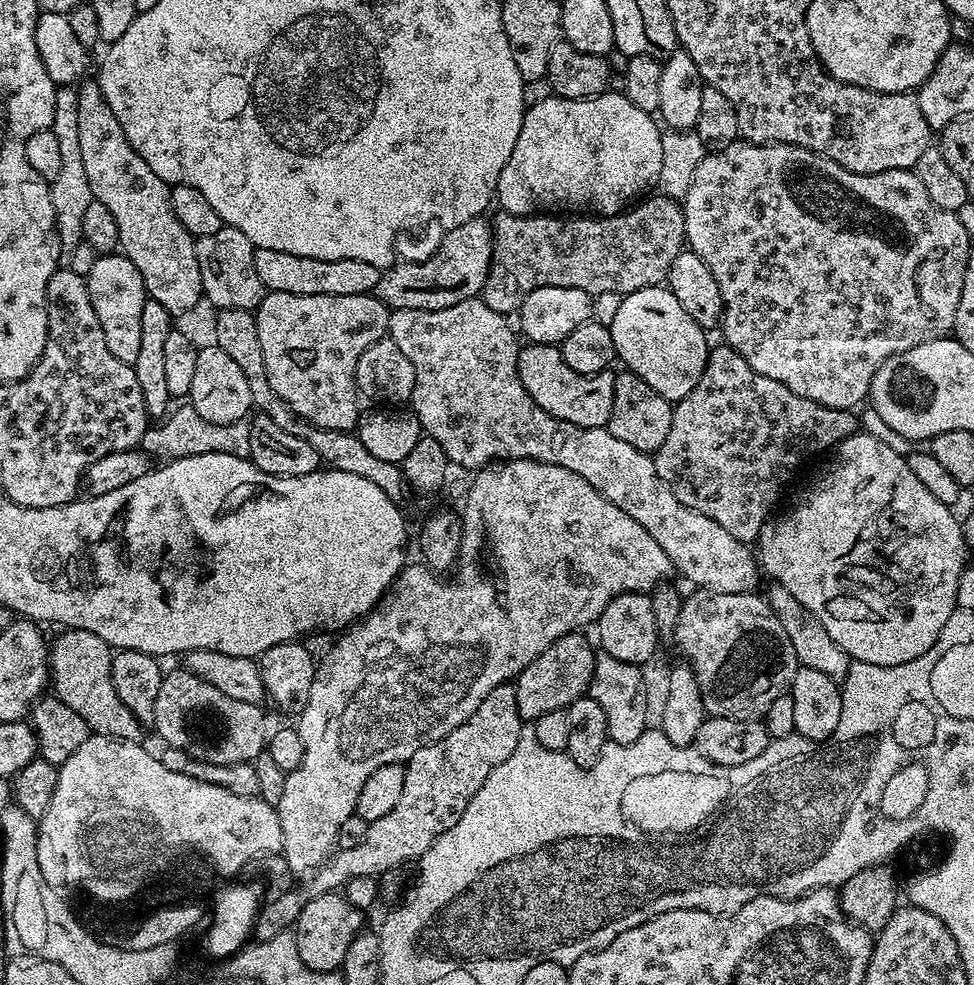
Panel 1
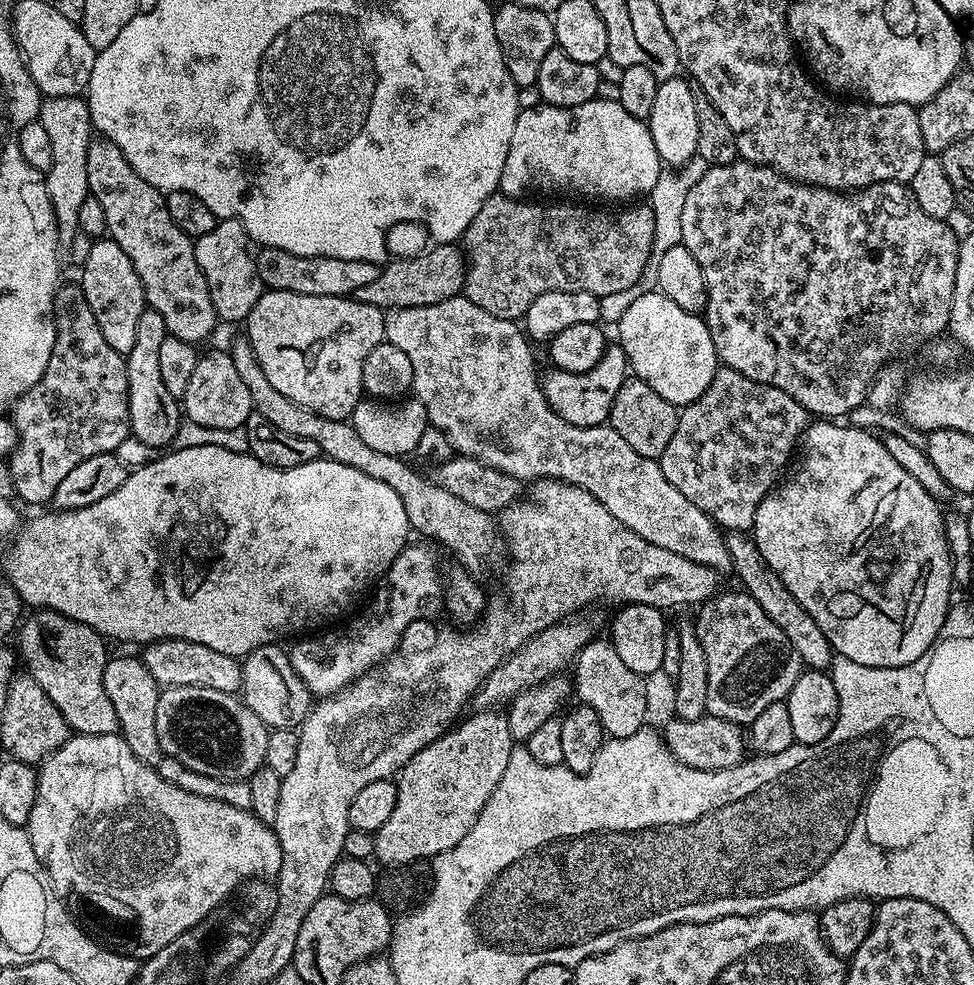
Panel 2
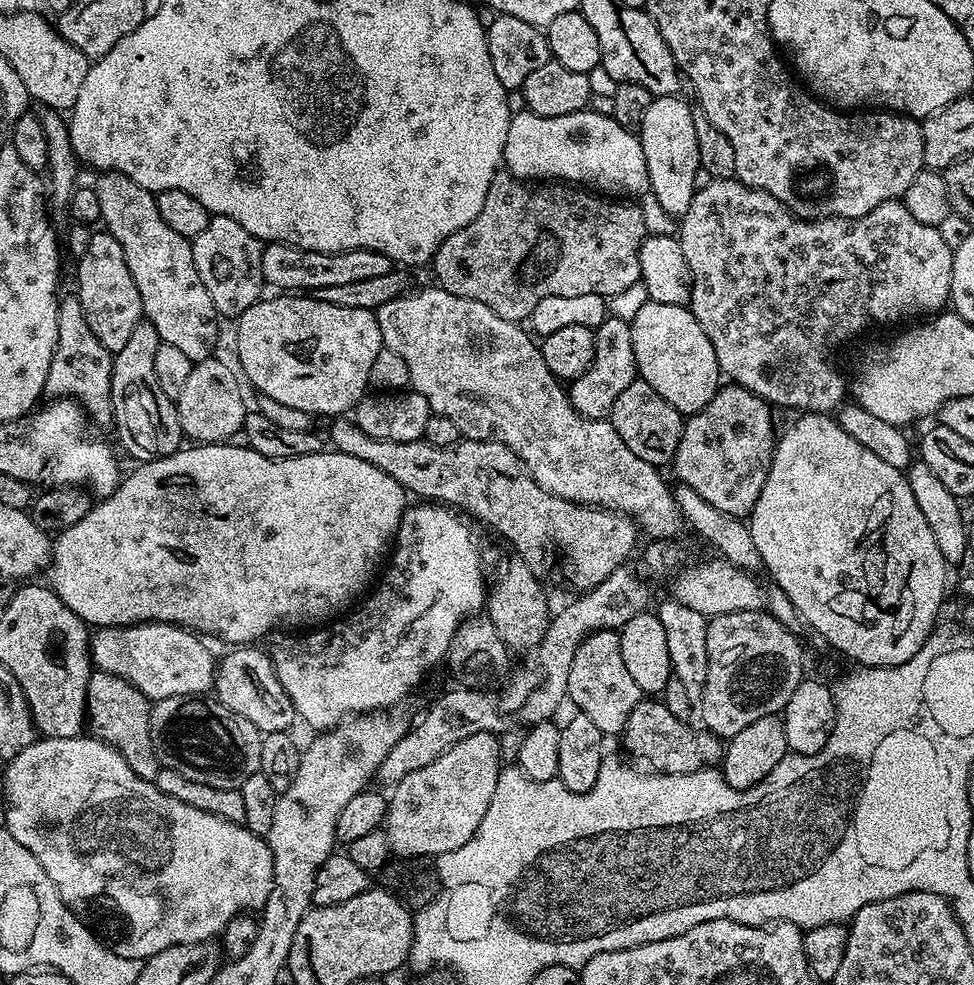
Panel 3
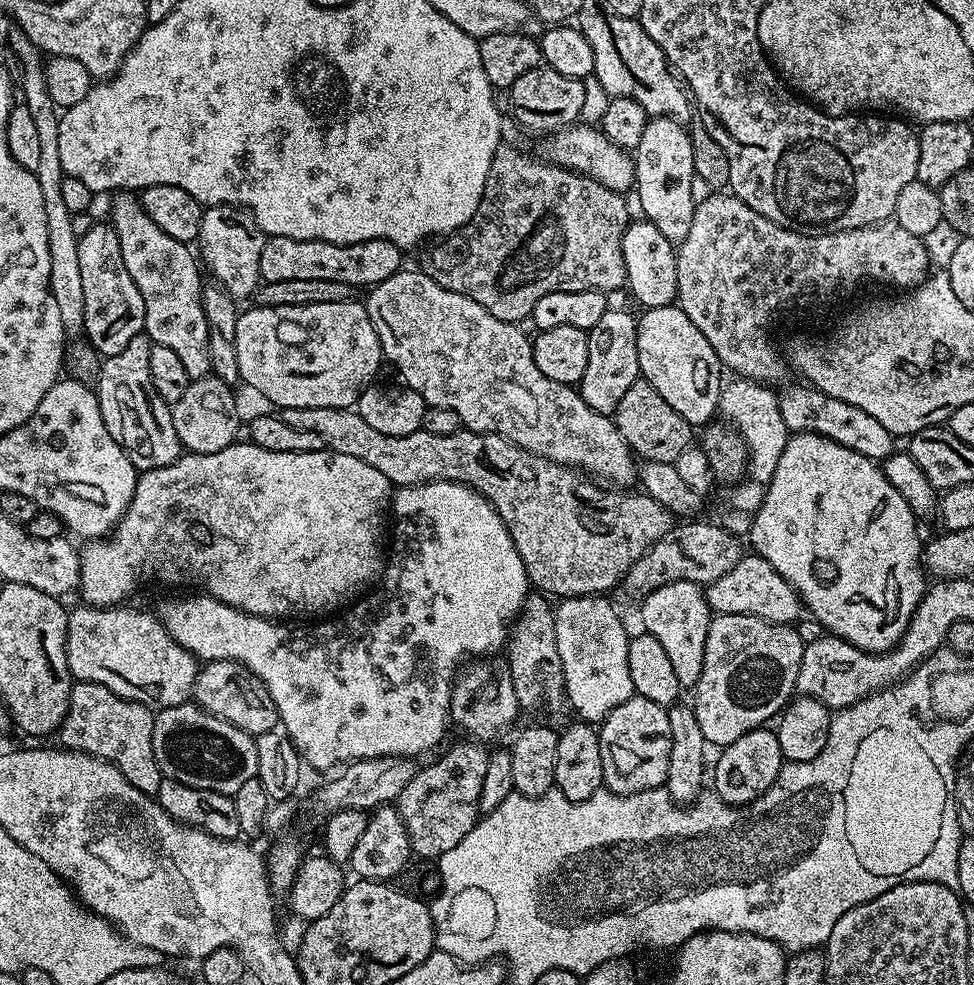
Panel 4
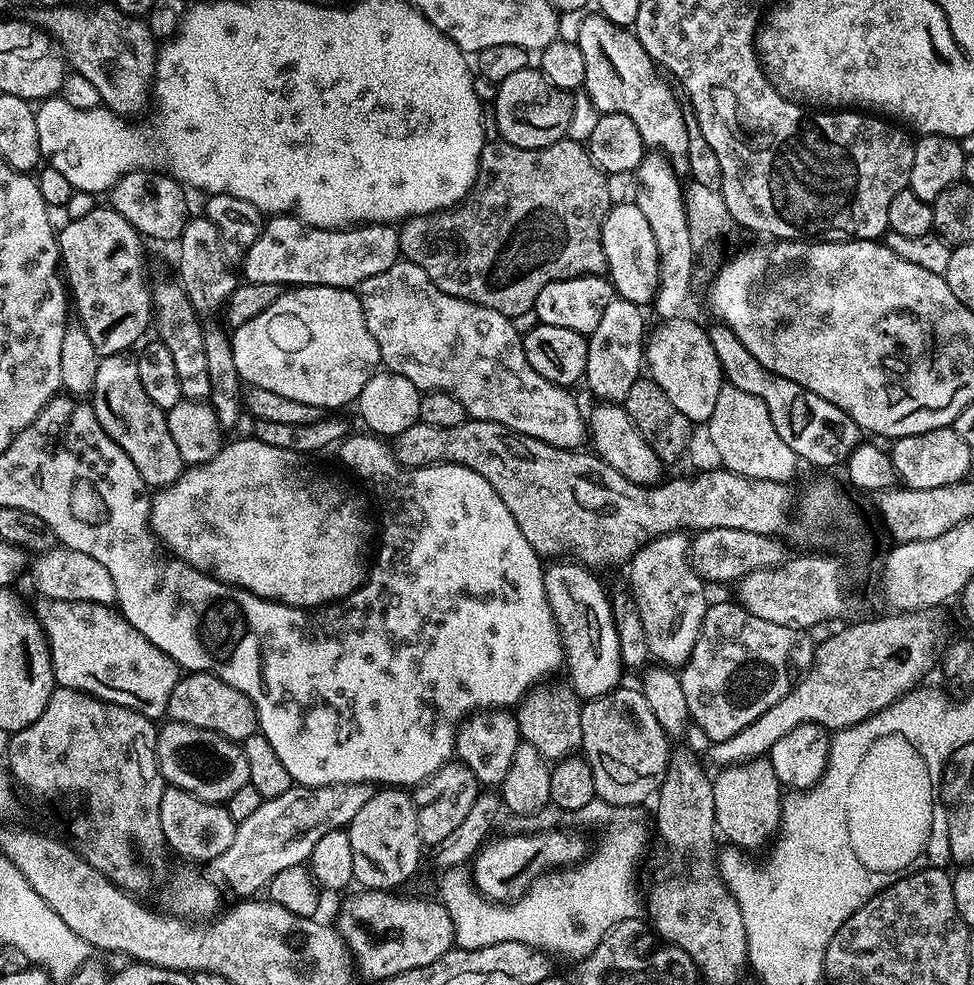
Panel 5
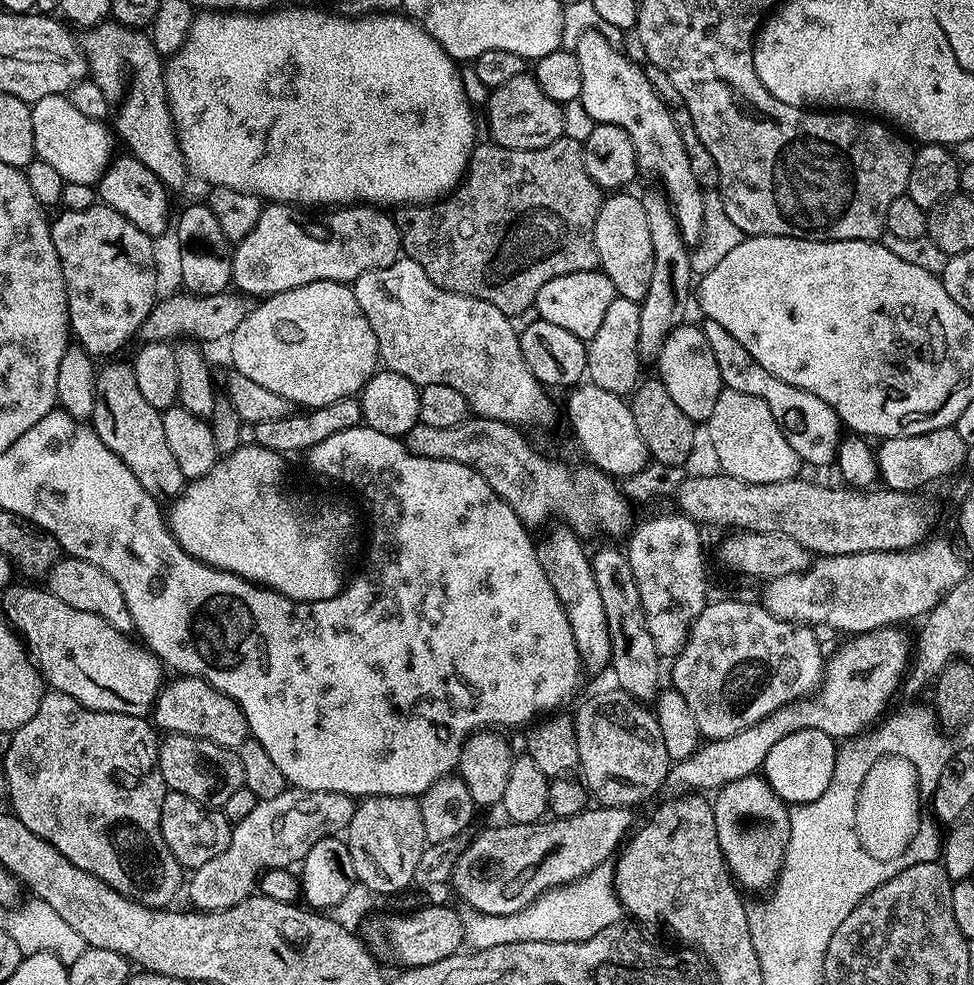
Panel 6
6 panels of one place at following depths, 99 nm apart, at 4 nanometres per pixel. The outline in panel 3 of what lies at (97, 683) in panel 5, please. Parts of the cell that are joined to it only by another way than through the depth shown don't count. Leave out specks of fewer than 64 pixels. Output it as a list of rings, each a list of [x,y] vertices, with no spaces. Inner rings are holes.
[[[127,624],[117,628],[98,628],[91,633],[93,665],[128,680],[153,702],[179,696],[199,696],[213,691],[217,657],[200,640],[195,631],[179,624]]]

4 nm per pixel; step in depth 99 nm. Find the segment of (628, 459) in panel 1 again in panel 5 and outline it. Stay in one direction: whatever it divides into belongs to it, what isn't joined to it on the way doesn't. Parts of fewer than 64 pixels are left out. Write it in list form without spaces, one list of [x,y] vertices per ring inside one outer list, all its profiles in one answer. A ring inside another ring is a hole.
[[[403,258],[390,266],[390,270],[366,278],[366,282],[358,285],[358,295],[366,326],[370,334],[374,334],[374,342],[378,342],[380,359],[387,371],[410,378],[421,393],[445,392],[453,396],[471,419],[500,424],[520,436],[538,438],[550,446],[576,450],[583,445],[580,443],[586,440],[585,413],[580,413],[567,387],[542,378],[542,374],[526,362],[521,333],[514,330],[509,317],[498,314],[498,310],[438,290],[422,266],[414,266],[414,262]]]

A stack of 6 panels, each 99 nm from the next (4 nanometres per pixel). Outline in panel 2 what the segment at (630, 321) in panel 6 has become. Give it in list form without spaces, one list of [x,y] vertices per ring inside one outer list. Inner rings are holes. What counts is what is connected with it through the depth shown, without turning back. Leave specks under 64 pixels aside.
[[[609,343],[608,349],[602,354],[602,362],[594,366],[594,370],[586,370],[582,374],[562,372],[559,370],[545,371],[542,376],[542,387],[550,406],[566,422],[583,428],[593,428],[604,424],[610,414],[610,406],[614,406],[614,397],[622,382],[629,379],[630,369],[626,354],[619,343]]]

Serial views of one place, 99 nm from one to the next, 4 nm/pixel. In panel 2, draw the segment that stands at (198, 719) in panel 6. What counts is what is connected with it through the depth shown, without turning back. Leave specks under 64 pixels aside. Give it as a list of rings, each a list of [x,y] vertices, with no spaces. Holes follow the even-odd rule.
[[[279,643],[267,644],[243,657],[240,692],[245,706],[254,710],[254,714],[258,714],[260,721],[269,729],[299,729],[314,707],[314,697],[302,678],[298,678],[288,652],[280,648],[283,647]]]

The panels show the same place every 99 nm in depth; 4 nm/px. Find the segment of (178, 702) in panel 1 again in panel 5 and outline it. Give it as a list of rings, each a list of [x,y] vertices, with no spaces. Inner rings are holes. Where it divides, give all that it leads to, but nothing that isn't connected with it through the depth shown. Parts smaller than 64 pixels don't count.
[[[177,720],[161,723],[156,734],[156,757],[160,773],[171,787],[186,790],[206,802],[224,804],[249,784],[250,766],[243,747],[214,730],[202,730]]]

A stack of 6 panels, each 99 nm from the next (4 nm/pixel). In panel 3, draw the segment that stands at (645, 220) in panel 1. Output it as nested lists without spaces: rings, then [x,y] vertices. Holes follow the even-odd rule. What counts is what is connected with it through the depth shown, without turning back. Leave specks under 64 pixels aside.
[[[498,170],[490,182],[490,190],[486,190],[486,202],[482,202],[482,210],[466,226],[454,230],[454,234],[447,236],[436,247],[430,261],[430,269],[436,275],[435,283],[445,288],[450,294],[458,294],[462,298],[470,298],[474,302],[482,302],[482,306],[490,306],[498,318],[524,322],[531,317],[534,306],[542,302],[542,298],[571,298],[578,294],[598,294],[609,298],[629,290],[640,278],[640,247],[645,236],[649,235],[643,222],[643,210],[636,202],[621,202],[616,198],[605,198],[600,194],[593,194],[588,190],[581,190],[576,186],[569,186],[564,182],[529,182],[520,180],[507,170]]]

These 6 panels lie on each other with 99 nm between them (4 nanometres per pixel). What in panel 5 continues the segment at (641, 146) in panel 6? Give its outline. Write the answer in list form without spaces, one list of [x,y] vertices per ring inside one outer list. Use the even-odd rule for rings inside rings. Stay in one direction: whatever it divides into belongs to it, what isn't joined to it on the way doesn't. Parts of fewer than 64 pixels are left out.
[[[586,14],[582,18],[582,26],[578,26],[576,45],[582,50],[582,59],[586,62],[586,78],[583,91],[588,92],[597,113],[618,112],[626,114],[633,119],[634,126],[642,134],[645,145],[649,149],[665,153],[672,161],[672,168],[678,174],[687,173],[688,170],[688,139],[686,138],[686,122],[684,121],[684,108],[676,101],[672,88],[663,80],[665,77],[658,71],[655,60],[646,54],[642,42],[638,42],[635,31],[620,28],[610,22],[605,16],[599,14]]]

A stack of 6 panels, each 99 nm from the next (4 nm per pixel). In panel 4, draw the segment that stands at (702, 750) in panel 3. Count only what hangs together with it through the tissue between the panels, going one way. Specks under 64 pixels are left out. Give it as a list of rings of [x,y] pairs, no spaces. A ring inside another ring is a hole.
[[[632,695],[629,700],[622,702],[622,706],[614,706],[610,714],[602,721],[598,728],[600,738],[600,749],[602,750],[602,770],[604,771],[603,787],[610,792],[617,792],[619,796],[628,796],[632,792],[645,792],[651,788],[658,788],[664,784],[664,779],[670,766],[670,722],[668,721],[668,708],[662,704],[650,702],[650,698],[642,698],[638,695]]]

